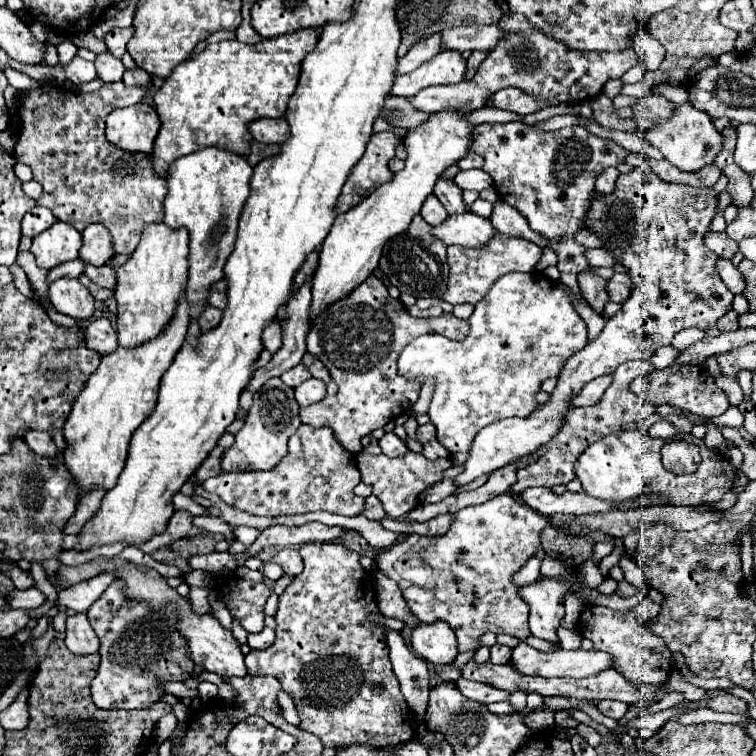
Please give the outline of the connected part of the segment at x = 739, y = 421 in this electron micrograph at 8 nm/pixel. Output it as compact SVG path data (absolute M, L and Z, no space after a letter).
M730 406L722 415L712 418L712 422L719 427L739 429L743 425L743 415L735 406Z

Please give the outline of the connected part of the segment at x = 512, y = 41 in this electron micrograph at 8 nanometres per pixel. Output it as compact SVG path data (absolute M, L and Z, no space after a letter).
M504 15L500 19L502 29L508 33L496 49L488 53L488 57L478 67L476 75L470 81L460 81L456 85L436 85L426 87L420 93L408 97L408 103L418 111L440 111L440 109L460 109L466 105L468 109L480 109L484 99L504 87L520 87L528 93L540 95L550 101L550 105L562 101L590 101L602 93L602 87L608 79L620 79L630 67L640 63L634 49L624 51L572 51L566 45L558 43L552 37L546 37L540 29L532 27L522 15Z

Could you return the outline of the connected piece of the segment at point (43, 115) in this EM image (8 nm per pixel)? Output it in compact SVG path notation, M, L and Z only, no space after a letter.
M106 83L102 89L92 93L74 93L52 85L34 85L20 93L20 121L22 129L16 139L16 161L32 169L34 181L38 181L44 191L40 195L40 205L48 207L60 221L70 223L78 231L84 231L90 223L102 223L112 235L114 253L130 255L136 245L140 231L146 223L160 223L164 219L162 201L166 195L166 179L156 175L152 167L150 153L126 153L106 141L106 117L116 107L128 107L144 99L148 89L126 87L124 83Z

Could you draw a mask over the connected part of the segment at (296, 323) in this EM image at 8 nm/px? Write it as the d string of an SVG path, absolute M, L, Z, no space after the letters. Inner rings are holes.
M308 281L288 301L286 305L288 319L282 327L284 343L280 351L272 355L272 361L254 373L254 379L246 387L250 393L256 393L260 385L264 385L270 377L280 377L284 371L292 369L294 365L298 365L298 361L302 361L302 355L306 353L306 335L310 329L310 323L308 323L310 301L312 301L312 295L310 295L310 281Z

